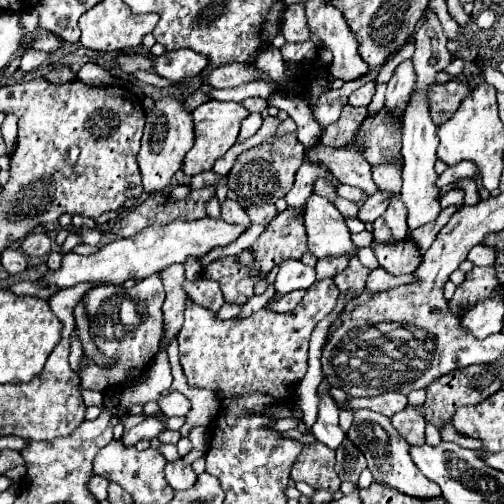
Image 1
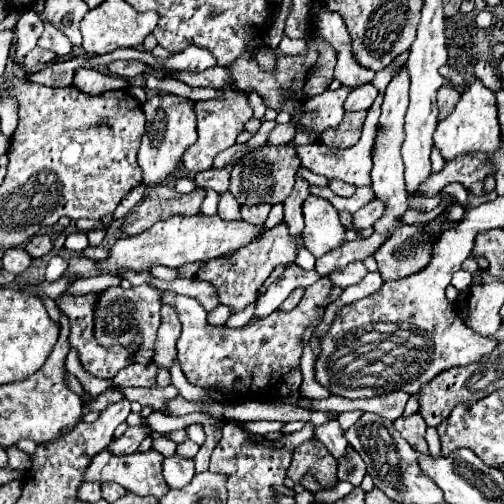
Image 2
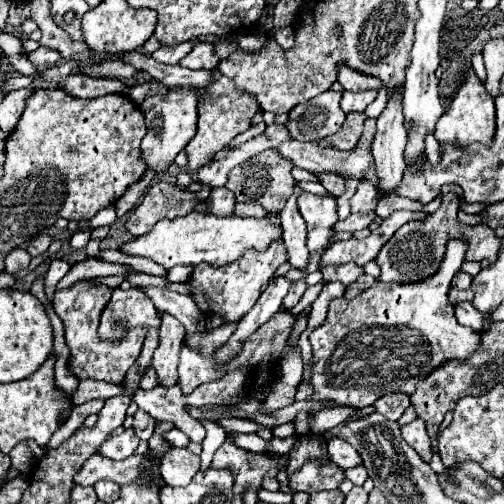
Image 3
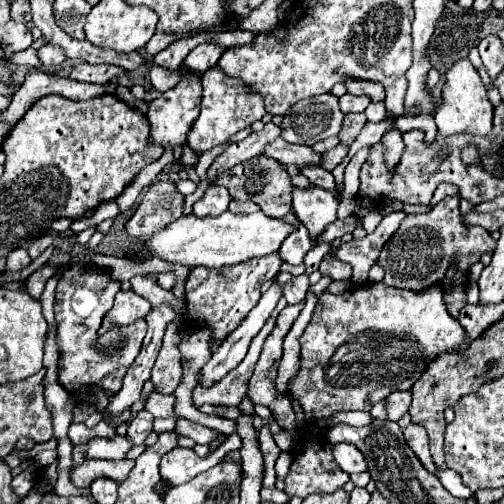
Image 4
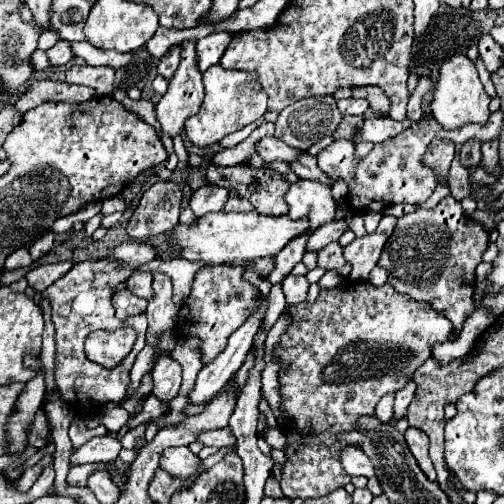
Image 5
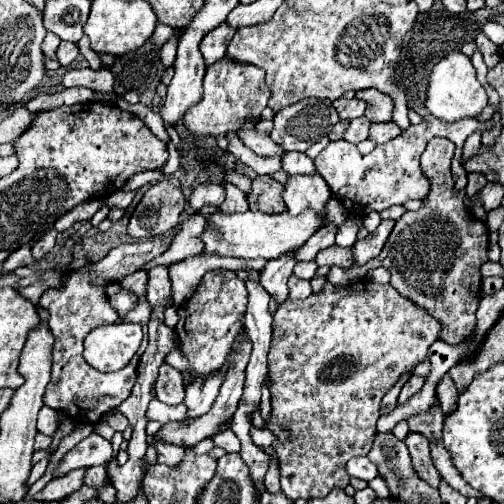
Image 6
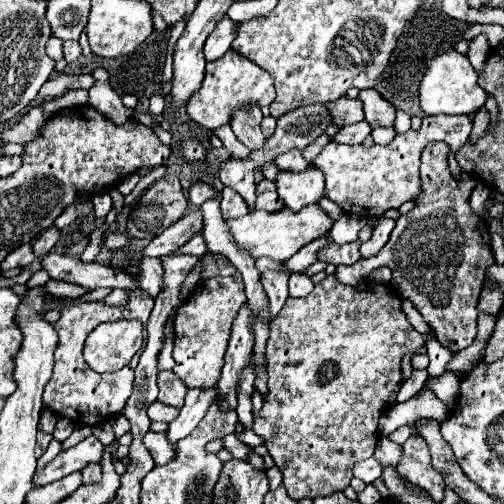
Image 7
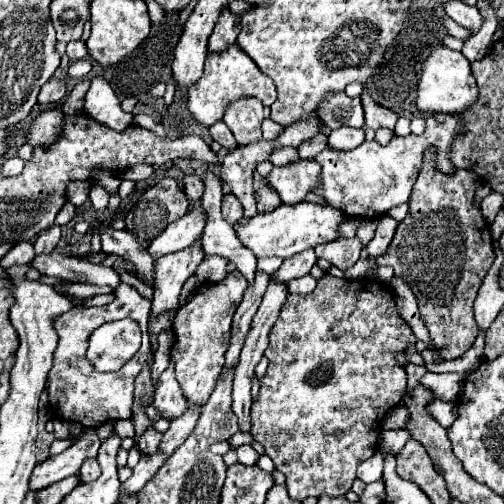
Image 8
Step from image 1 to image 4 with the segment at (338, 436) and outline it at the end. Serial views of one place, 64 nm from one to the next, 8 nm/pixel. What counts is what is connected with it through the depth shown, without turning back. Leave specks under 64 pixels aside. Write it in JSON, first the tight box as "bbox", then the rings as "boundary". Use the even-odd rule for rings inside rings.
{"bbox":[332,442,368,474],"boundary":[[[346,442],[334,444],[334,446],[332,446],[332,454],[334,454],[334,460],[338,462],[338,466],[340,466],[344,472],[348,472],[348,474],[368,470],[364,456],[362,456],[362,454],[358,452],[358,448],[352,446],[352,444],[346,444]]]}

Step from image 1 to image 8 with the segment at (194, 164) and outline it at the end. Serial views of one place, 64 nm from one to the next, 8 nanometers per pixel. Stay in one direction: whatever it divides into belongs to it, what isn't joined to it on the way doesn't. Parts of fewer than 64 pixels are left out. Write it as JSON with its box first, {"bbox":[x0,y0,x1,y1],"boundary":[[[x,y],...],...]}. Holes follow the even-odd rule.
{"bbox":[188,44,276,126],"boundary":[[[236,44],[230,46],[226,52],[222,54],[210,54],[206,58],[206,66],[204,66],[204,74],[198,80],[196,86],[192,86],[188,90],[188,110],[190,114],[204,126],[212,126],[216,122],[222,122],[224,118],[224,108],[228,104],[232,104],[232,100],[240,100],[240,98],[260,98],[260,102],[264,106],[272,106],[272,102],[276,100],[276,88],[272,84],[272,80],[262,74],[256,64],[252,62],[250,56],[246,56]]]}

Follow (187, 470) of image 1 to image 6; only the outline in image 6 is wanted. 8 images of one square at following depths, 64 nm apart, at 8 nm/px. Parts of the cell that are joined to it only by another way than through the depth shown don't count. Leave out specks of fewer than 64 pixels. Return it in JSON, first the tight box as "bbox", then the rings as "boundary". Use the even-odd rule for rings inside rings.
{"bbox":[158,444,186,468],"boundary":[[[158,444],[158,464],[176,468],[176,464],[180,464],[180,460],[184,460],[184,456],[186,456],[186,450],[182,446]]]}

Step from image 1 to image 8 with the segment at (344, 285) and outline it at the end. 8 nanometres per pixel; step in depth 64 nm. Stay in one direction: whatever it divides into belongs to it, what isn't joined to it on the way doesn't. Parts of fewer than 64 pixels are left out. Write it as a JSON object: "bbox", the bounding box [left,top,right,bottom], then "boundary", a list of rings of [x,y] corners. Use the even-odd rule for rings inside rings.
{"bbox":[316,238,362,270],"boundary":[[[358,238],[334,240],[334,242],[328,242],[328,244],[322,244],[320,248],[316,248],[318,258],[328,260],[330,264],[334,264],[340,270],[354,266],[360,258],[360,252],[362,252],[362,242]]]}

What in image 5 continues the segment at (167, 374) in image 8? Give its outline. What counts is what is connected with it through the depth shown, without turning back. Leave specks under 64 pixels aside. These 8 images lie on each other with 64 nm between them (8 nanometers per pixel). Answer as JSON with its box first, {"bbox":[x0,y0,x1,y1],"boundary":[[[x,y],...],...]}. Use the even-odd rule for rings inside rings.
{"bbox":[152,352,182,400],"boundary":[[[164,352],[164,356],[158,356],[154,368],[152,368],[152,382],[154,382],[154,388],[152,388],[152,394],[160,400],[172,400],[176,394],[178,394],[178,388],[180,388],[180,374],[182,374],[182,368],[180,364],[172,358],[170,352]]]}

